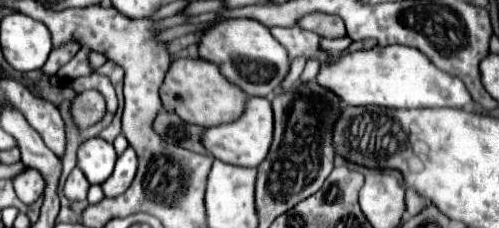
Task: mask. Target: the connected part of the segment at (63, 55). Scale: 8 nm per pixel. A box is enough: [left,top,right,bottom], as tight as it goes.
[42,39,80,75]

